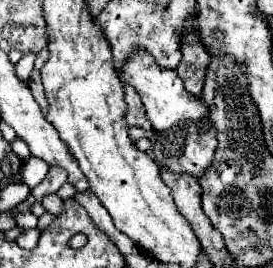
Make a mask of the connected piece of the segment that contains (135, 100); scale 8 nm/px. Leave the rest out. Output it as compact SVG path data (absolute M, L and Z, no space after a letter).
M127 85L125 89L125 101L127 101L127 113L125 113L125 121L127 125L135 125L135 127L141 127L141 129L153 129L147 115L145 115L145 109L143 109L143 103L141 103L141 97L135 93L135 89L131 89Z

